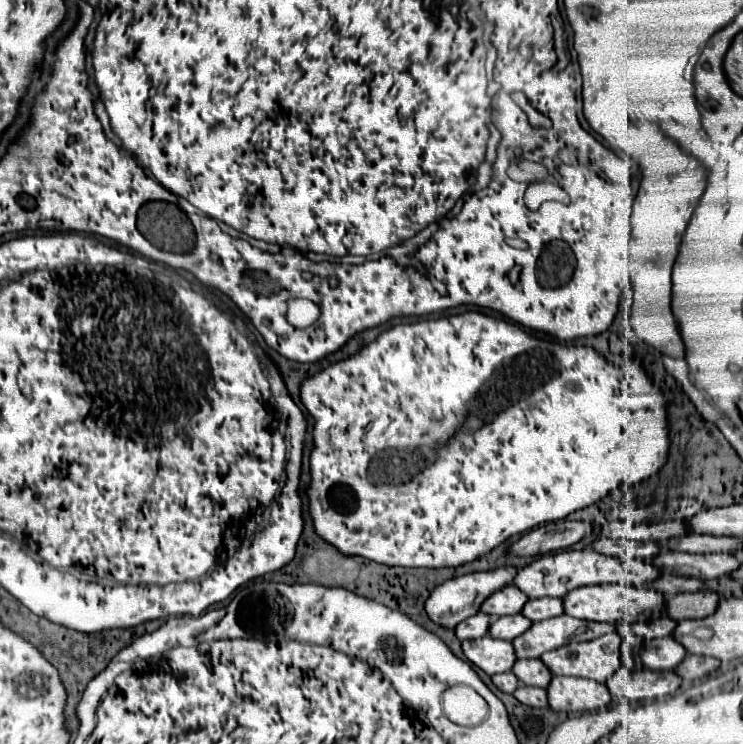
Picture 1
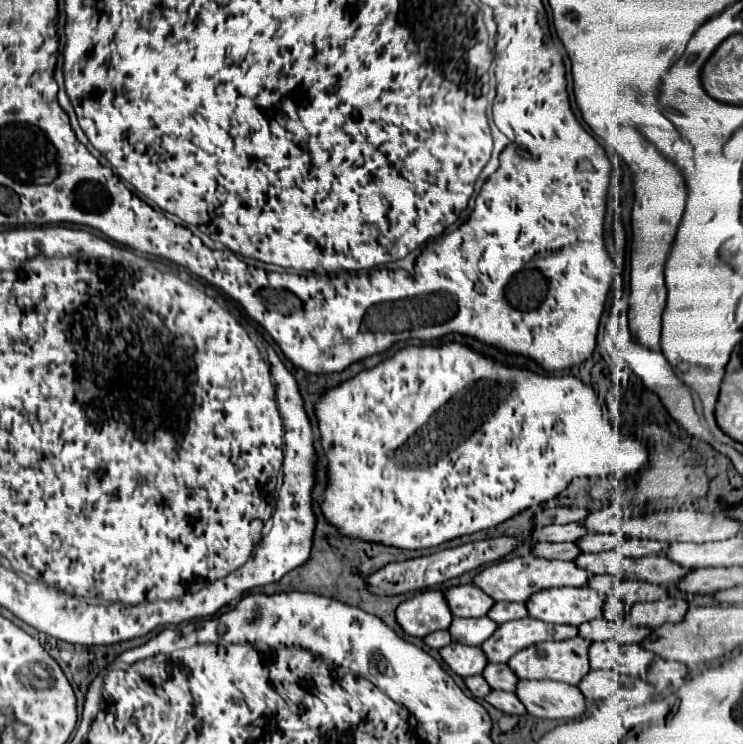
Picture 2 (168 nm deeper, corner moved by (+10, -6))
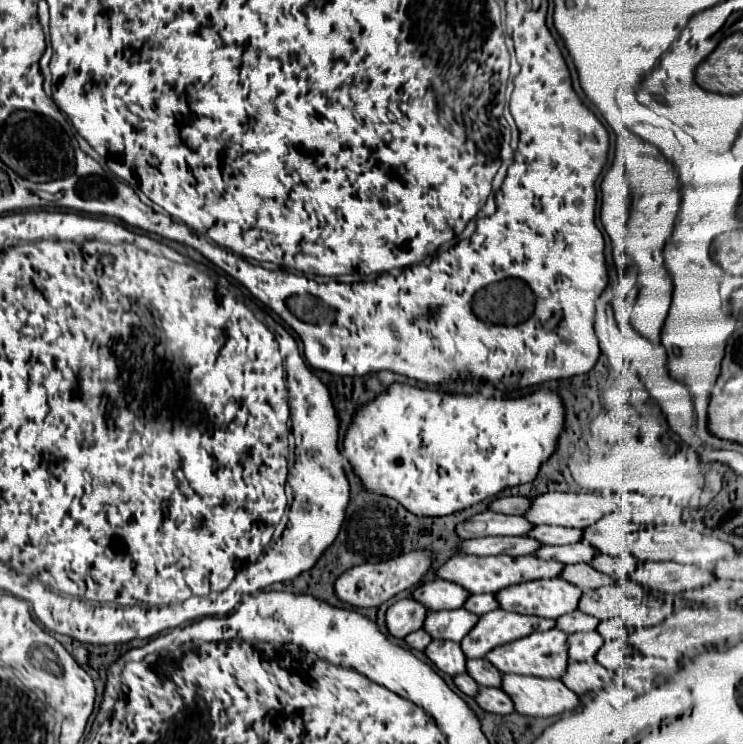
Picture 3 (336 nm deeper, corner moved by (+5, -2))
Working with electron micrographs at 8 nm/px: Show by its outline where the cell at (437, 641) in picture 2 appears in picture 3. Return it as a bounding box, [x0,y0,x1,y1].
[406,631,430,651]

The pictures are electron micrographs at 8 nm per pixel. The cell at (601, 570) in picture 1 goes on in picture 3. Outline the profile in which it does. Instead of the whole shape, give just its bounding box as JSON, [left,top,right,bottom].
[436,555,562,593]

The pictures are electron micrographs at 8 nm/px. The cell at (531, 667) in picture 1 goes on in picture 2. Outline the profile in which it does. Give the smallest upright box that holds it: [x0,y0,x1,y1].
[483,663,517,691]

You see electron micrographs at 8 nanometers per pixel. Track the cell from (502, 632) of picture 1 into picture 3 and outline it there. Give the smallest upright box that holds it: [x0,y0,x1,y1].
[424,609,478,641]

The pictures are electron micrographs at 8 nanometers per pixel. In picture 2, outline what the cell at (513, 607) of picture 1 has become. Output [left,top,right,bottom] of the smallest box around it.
[443,585,495,617]

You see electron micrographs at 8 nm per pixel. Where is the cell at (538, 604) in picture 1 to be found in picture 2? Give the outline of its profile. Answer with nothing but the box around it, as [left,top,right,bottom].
[487,601,527,623]

